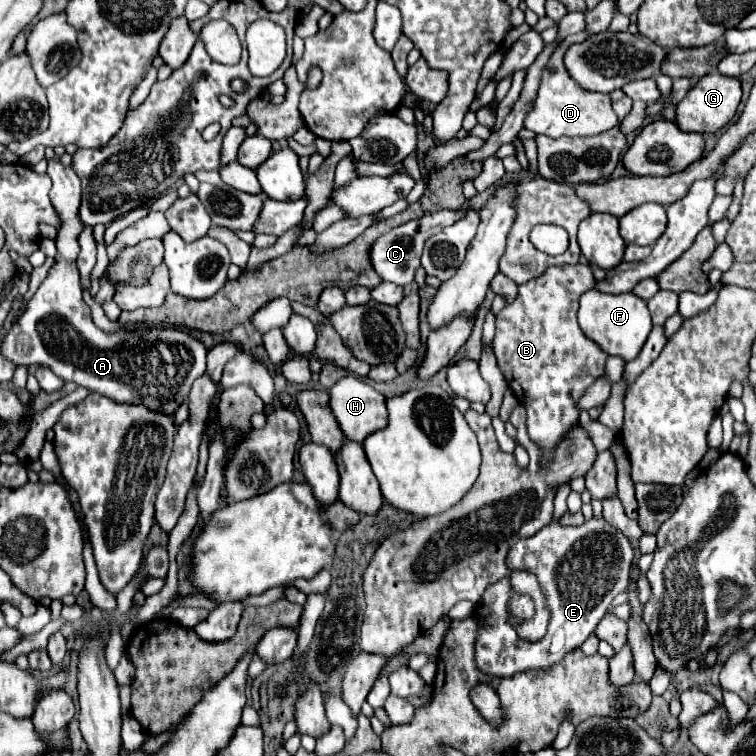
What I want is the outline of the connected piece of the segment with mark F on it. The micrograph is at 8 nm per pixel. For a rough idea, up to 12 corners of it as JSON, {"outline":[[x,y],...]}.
{"outline":[[632,292],[580,296],[578,324],[606,354],[634,360],[652,320]]}

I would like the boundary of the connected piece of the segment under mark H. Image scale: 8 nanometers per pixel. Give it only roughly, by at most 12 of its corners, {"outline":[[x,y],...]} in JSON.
{"outline":[[352,374],[330,388],[344,436],[362,444],[388,424],[386,398]]}

